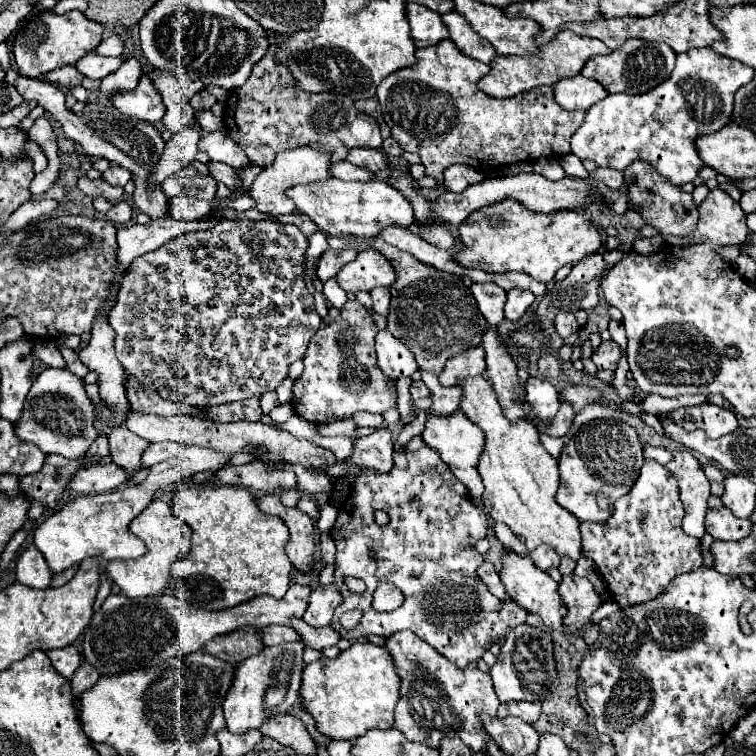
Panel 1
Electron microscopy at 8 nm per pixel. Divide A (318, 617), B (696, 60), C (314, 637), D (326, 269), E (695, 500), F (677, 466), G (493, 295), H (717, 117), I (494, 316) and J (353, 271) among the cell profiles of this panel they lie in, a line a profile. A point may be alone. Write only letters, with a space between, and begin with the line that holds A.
A
B H
C
D
E F
G I
J

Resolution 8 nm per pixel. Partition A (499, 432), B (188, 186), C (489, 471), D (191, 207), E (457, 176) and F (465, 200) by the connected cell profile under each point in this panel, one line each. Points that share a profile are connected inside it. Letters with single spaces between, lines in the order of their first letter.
A C
B
D
E
F

